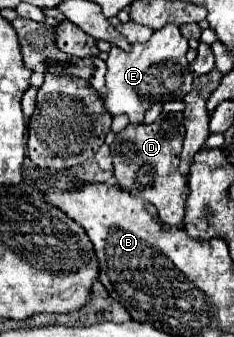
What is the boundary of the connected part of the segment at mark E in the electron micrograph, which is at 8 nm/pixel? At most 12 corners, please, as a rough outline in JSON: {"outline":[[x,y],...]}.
{"outline":[[176,25],[126,53],[112,45],[102,103],[140,125],[192,87]]}

